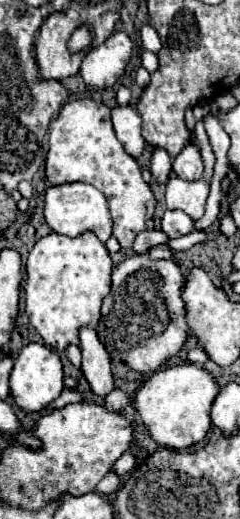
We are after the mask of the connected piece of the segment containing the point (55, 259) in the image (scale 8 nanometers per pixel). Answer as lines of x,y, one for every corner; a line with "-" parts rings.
85,231
79,237
49,233
35,243
27,257
25,303
31,325
47,345
63,351
69,343
79,343
81,327
99,323
101,301
111,291
111,269
109,251
93,231

